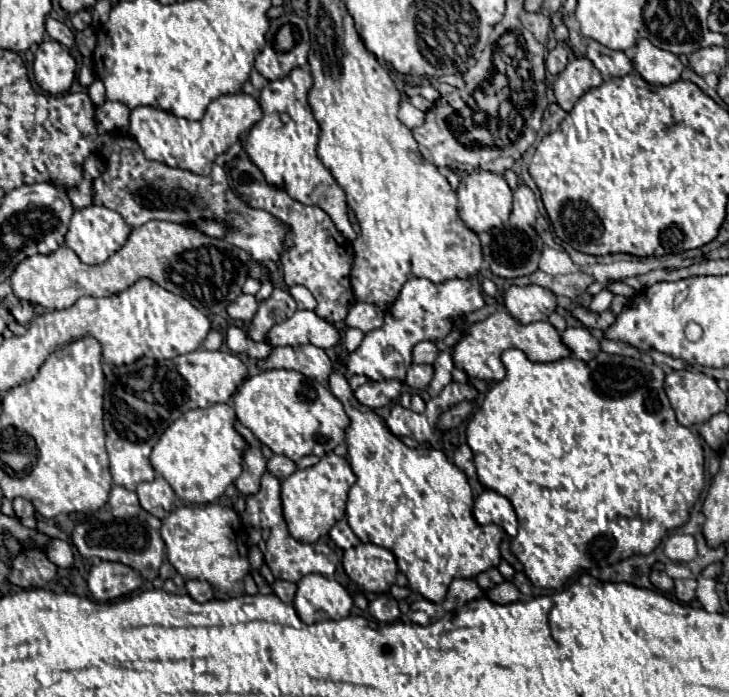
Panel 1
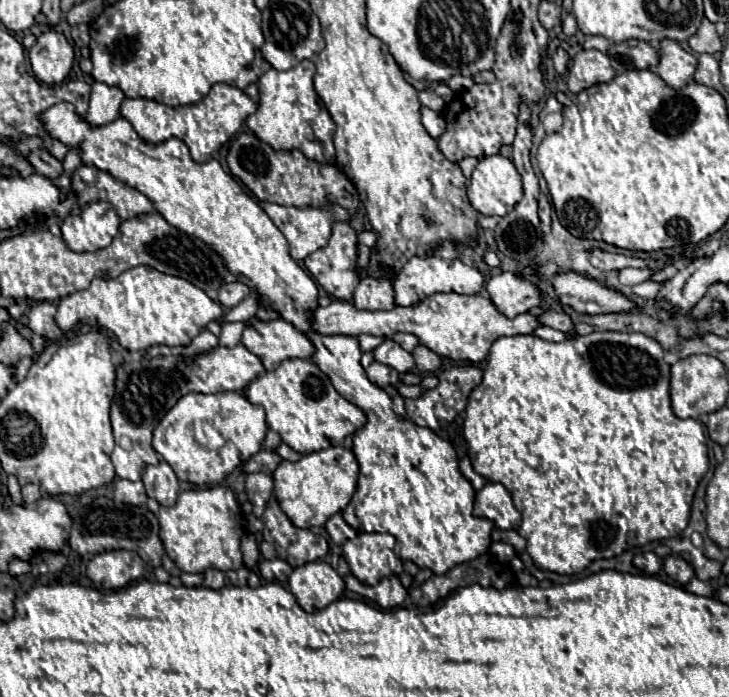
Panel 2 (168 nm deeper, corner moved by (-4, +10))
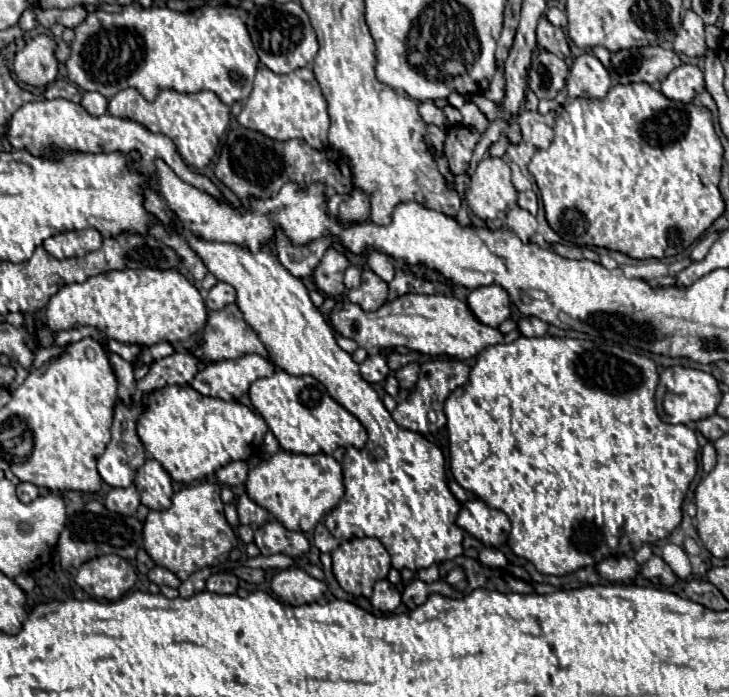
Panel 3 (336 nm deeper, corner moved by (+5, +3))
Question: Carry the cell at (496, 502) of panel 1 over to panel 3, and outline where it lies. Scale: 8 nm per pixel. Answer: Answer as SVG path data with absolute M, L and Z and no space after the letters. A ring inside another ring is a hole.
M468 500L466 506L462 506L456 524L486 546L494 548L502 546L510 534L508 516L500 510L488 508L482 500Z

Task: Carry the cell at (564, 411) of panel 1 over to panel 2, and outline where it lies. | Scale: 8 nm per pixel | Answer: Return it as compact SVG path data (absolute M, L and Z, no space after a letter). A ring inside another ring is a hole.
M593 331L589 335L569 337L561 343L545 341L535 335L499 337L491 345L487 365L483 369L483 381L469 395L463 435L475 473L479 473L489 483L501 483L511 493L513 505L523 515L519 535L527 539L527 553L533 557L535 565L539 569L561 575L577 575L595 559L621 555L627 549L647 545L655 539L669 539L681 533L689 523L693 493L709 467L703 425L695 419L679 419L673 413L669 399L669 365L663 359L663 347L643 333Z

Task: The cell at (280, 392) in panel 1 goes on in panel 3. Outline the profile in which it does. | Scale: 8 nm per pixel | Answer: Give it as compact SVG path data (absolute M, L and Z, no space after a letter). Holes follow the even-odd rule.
M278 370L268 378L256 380L250 386L248 396L250 396L252 406L262 414L268 428L278 438L280 448L286 450L286 452L292 452L292 454L318 454L318 452L332 454L340 446L362 448L366 444L368 436L366 436L364 426L358 422L358 418L352 416L346 408L342 408L338 402L334 402L330 398L330 394L326 392L326 388L318 380L314 380L312 376L292 376L292 374L284 372L284 370Z

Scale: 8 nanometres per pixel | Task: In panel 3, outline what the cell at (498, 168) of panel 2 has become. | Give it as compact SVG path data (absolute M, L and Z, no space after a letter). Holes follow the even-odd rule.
M484 158L472 174L466 202L468 208L482 220L496 220L498 212L516 208L518 192L512 186L510 168L502 158Z

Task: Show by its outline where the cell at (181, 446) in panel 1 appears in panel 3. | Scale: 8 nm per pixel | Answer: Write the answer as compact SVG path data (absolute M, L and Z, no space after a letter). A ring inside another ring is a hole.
M166 386L150 392L150 406L138 420L138 436L146 452L158 460L172 480L190 484L216 474L234 460L248 460L262 446L266 422L240 402L200 396L190 386Z

